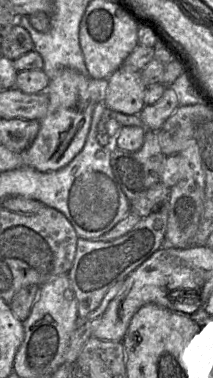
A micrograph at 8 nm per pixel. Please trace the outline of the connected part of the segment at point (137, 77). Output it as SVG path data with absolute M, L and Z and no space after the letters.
M117 69L107 81L105 107L127 115L138 115L145 106L146 89L140 71Z

